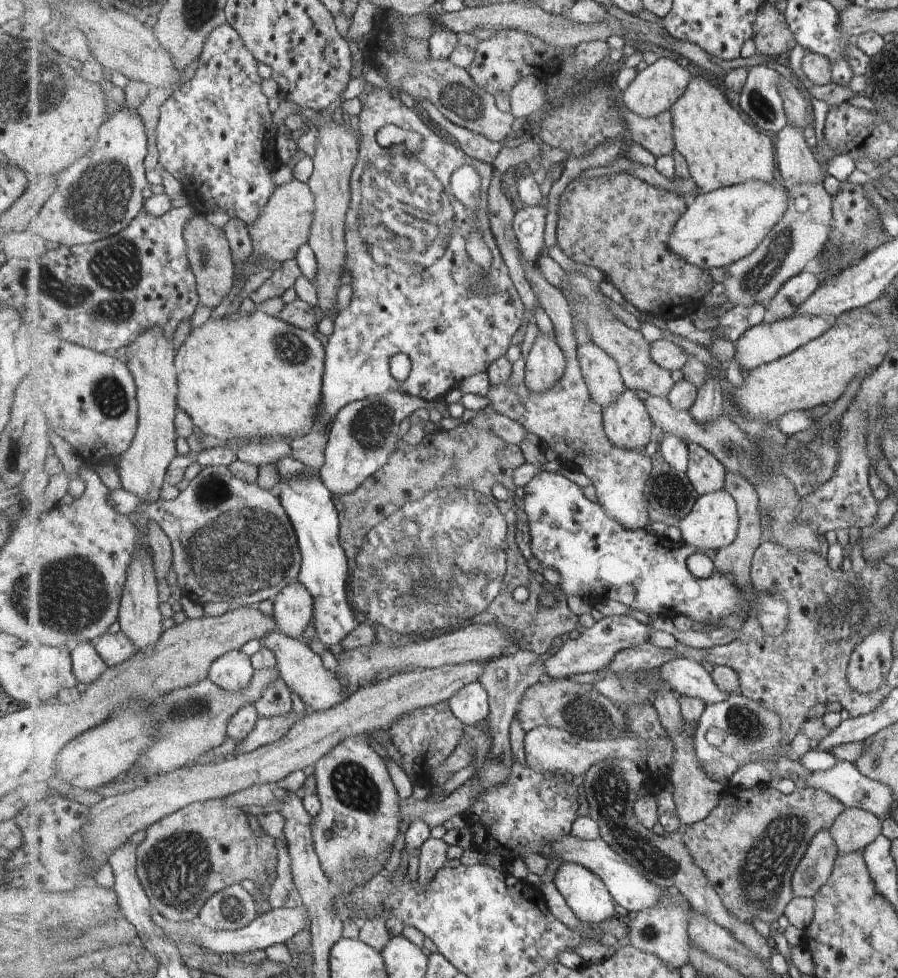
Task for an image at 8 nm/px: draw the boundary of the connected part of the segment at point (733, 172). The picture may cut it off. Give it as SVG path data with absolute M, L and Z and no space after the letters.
M698 72L691 79L685 94L669 108L673 114L675 151L687 159L690 178L699 186L701 193L710 193L749 180L775 180L777 158L773 140L756 125L745 122L741 112L733 108L734 104Z

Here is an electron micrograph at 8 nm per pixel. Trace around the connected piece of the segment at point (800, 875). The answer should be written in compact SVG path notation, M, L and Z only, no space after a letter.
M831 830L816 834L793 876L795 896L814 898L829 880L839 854L838 850Z

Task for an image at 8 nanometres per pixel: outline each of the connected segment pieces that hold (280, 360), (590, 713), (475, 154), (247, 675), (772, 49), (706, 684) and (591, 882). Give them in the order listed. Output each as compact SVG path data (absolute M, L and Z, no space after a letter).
M256 308L255 311L250 313L227 314L219 319L206 321L201 324L201 326L194 328L177 350L175 360L176 368L179 370L178 384L180 391L177 398L178 408L190 414L197 430L200 430L204 434L215 436L227 443L227 440L233 438L249 440L249 438L261 438L261 436L271 436L271 438L277 437L278 439L295 439L320 429L317 427L317 422L319 422L321 402L324 402L326 345L325 339L314 331L297 328L285 322L285 320L281 320L280 317L271 316L269 313L261 311L259 308Z
M555 679L555 682L548 683L539 680L523 694L516 719L521 722L525 732L545 725L567 730L589 740L620 738L627 733L625 709L602 695L593 683L581 684L575 680Z
M425 100L420 106L435 123L439 124L441 128L456 138L460 147L469 156L472 156L476 160L481 160L485 164L492 164L502 147L502 143L493 142L493 140L481 136L481 133L471 132L468 128L451 122L447 116L441 114L441 110L431 100Z
M235 650L224 654L212 664L208 678L221 688L245 690L249 688L256 672L252 657Z
M768 2L765 3L765 8L760 8L753 41L756 45L755 52L769 59L787 56L798 43L788 24L786 13Z
M677 657L663 664L660 673L676 694L701 698L707 705L723 702L731 695L723 692L712 673L709 674L695 659Z
M562 863L554 883L579 922L603 922L616 918L615 902L605 881L579 863Z

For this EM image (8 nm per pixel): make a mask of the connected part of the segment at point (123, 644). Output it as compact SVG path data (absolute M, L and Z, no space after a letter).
M122 630L117 633L105 633L95 644L97 652L109 667L127 663L138 652L137 646L129 640L129 636Z

